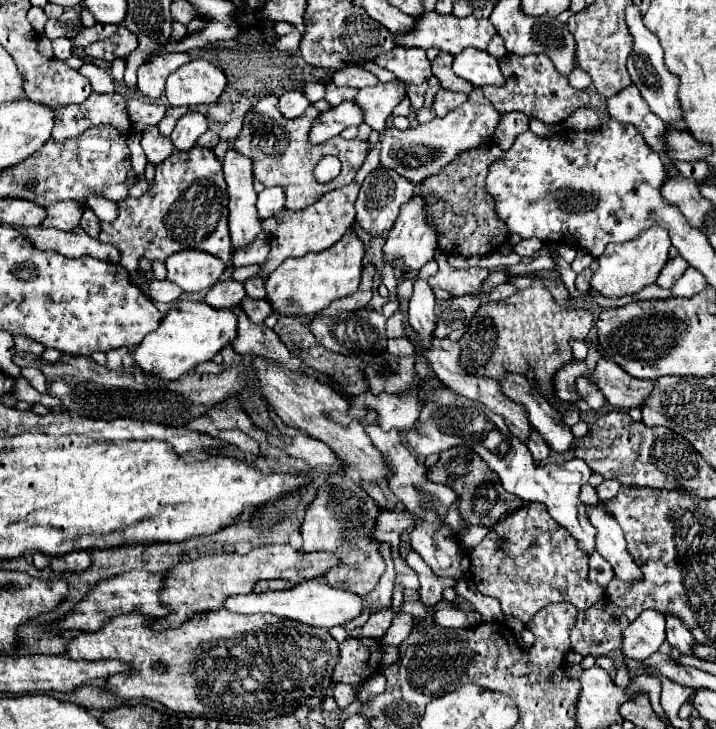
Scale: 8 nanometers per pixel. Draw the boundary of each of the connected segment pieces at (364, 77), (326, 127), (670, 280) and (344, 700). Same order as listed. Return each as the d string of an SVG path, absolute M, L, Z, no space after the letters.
M355 65L355 67L345 67L345 69L335 71L333 73L333 83L363 89L363 87L369 87L369 85L377 85L379 79L371 71Z
M345 101L337 107L331 107L329 111L321 113L321 119L313 123L313 131L309 133L309 139L313 143L323 143L335 135L339 135L345 127L359 127L363 123L365 115L363 109L357 107L355 101Z
M677 255L675 259L669 259L667 265L663 267L663 271L661 271L657 283L659 283L661 287L669 289L669 287L671 287L671 285L685 273L687 267L689 267L689 263L685 263L685 259L681 259L681 255Z
M337 683L335 685L335 693L333 693L337 705L343 709L353 701L353 687L349 687L347 683Z

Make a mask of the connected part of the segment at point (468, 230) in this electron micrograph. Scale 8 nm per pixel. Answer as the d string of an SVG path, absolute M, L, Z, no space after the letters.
M485 143L477 151L469 151L469 155L461 155L457 163L451 163L441 171L441 175L433 175L433 179L425 179L421 183L421 195L427 199L427 217L431 225L441 233L439 235L439 249L447 255L489 255L503 247L507 241L509 227L501 223L499 215L495 213L493 197L485 189L485 179L489 173L491 163L503 157L503 151L497 143Z

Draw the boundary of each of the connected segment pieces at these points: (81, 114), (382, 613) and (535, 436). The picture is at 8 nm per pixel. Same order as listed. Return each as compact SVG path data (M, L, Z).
M93 91L83 103L59 107L55 111L55 127L51 139L59 143L69 137L85 133L89 127L99 127L99 125L111 125L119 127L117 131L121 133L131 133L125 97L121 97L119 93L101 95Z
M393 607L373 611L371 617L367 619L367 623L365 623L363 627L357 627L357 629L349 631L349 635L353 635L353 637L383 637L385 631L387 631L389 625L391 625L393 615L395 615Z
M531 431L527 447L529 447L529 451L531 451L531 455L533 455L535 461L547 461L547 457L551 455L549 445L545 443L545 439L541 439L541 435L537 431Z

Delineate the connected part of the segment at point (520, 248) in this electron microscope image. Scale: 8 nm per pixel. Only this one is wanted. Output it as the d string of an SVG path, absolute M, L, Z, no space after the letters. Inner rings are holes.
M523 239L523 241L517 243L513 249L515 249L515 253L519 253L521 257L533 257L541 247L543 247L543 241L541 241L541 239Z

